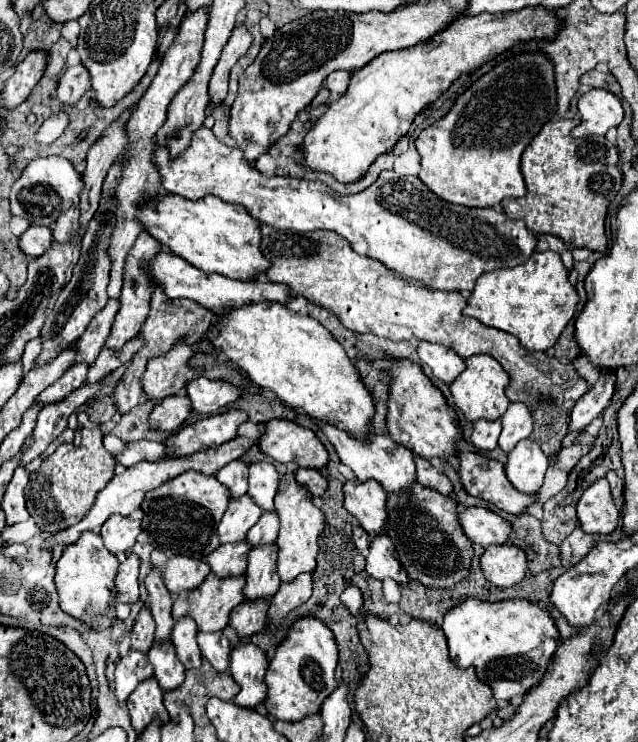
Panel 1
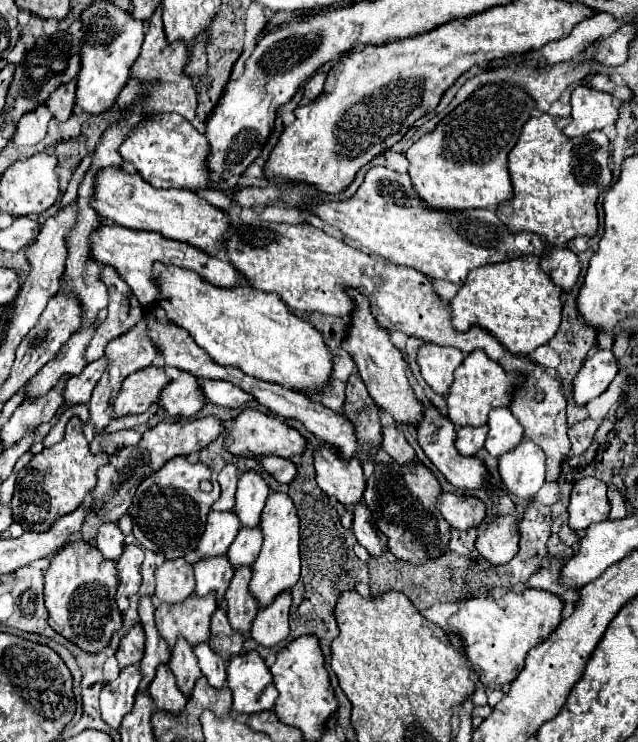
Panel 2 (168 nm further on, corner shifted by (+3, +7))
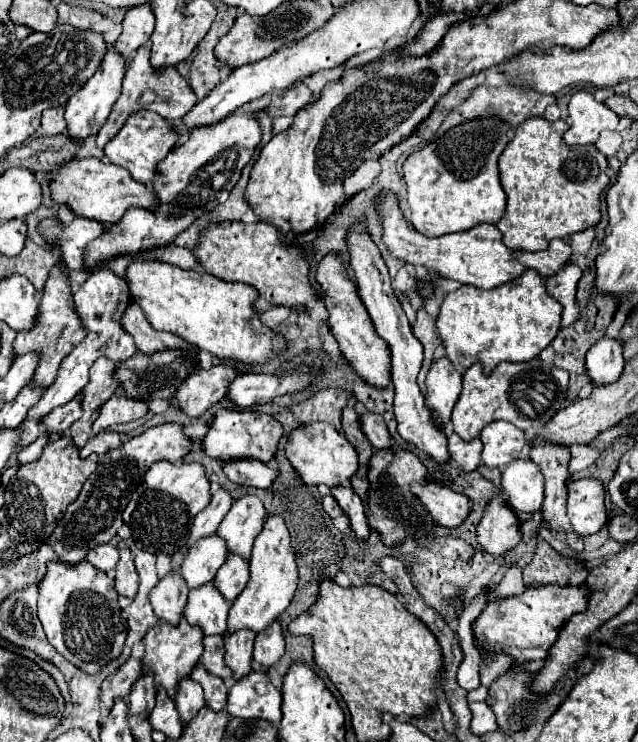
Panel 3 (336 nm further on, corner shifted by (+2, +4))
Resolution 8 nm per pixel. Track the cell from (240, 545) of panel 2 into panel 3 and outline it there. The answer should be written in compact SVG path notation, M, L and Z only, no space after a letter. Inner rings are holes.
M233 555L227 557L227 561L221 565L221 569L215 575L217 591L227 601L235 601L237 595L245 589L247 581L249 581L249 561Z

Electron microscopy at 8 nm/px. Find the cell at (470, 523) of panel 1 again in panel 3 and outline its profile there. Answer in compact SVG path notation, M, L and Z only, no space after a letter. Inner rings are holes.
M413 483L409 489L429 511L435 525L457 527L469 515L469 499L445 485Z

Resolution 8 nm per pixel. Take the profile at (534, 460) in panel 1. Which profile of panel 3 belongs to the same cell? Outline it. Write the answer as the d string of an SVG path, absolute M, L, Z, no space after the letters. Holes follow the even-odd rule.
M531 459L511 461L501 479L503 491L509 495L509 505L515 511L537 513L543 503L543 481L541 471Z

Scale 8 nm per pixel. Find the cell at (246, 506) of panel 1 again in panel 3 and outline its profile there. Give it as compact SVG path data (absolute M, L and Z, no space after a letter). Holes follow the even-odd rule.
M217 535L205 537L197 545L193 545L193 549L189 549L179 573L189 589L197 589L213 581L217 569L225 559L225 543Z

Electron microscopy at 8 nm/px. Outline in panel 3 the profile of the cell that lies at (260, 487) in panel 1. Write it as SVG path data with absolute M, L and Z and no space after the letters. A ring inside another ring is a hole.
M245 495L233 503L229 513L223 517L217 535L227 543L227 551L249 559L251 545L261 533L265 523L265 509L253 495Z

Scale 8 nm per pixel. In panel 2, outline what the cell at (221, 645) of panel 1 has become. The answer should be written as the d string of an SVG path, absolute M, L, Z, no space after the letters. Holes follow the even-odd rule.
M208 642L196 644L194 654L196 654L198 664L200 664L200 670L208 678L210 686L222 688L224 686L224 680L226 680L226 664L224 664L224 660L208 646Z

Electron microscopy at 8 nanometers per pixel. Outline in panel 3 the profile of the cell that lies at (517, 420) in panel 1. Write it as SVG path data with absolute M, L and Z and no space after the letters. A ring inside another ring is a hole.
M493 421L481 431L483 453L481 461L487 467L503 469L509 461L517 459L525 447L525 433L507 421Z

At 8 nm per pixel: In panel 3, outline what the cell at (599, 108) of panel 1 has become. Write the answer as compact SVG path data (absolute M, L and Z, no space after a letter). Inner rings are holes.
M579 91L569 101L569 129L563 141L567 145L593 145L601 131L613 131L617 123L617 113L595 101L591 93Z

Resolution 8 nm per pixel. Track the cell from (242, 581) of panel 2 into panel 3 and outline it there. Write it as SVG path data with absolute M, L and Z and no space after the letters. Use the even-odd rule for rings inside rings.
M247 629L225 635L225 665L233 671L233 679L241 679L253 671L253 641L255 633L247 633Z

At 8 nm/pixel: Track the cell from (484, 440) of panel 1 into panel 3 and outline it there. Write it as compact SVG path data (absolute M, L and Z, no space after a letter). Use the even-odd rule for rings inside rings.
M451 433L447 437L449 443L449 457L465 471L471 473L479 467L481 463L481 441L473 439L473 441L461 441L461 437L457 437L455 433Z

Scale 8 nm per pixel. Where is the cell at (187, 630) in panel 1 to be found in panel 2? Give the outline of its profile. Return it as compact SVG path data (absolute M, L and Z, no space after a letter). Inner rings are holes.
M182 636L176 640L176 646L172 650L172 658L168 664L176 676L178 688L182 690L184 696L188 696L192 692L196 680L202 676L202 672L198 668L198 660L196 660L192 644L188 640L184 640Z

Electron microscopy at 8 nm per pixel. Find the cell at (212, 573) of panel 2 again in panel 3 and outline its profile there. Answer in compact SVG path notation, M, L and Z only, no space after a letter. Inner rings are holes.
M203 585L201 589L189 591L189 601L185 605L185 619L189 625L201 627L205 635L223 635L227 629L227 611L231 603L217 593L215 585Z

